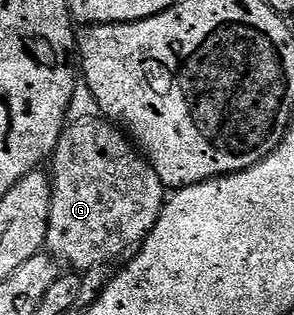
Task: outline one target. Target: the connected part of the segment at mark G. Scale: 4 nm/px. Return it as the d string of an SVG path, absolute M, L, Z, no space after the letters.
M102 118L72 122L55 146L50 163L51 208L46 250L60 264L68 263L76 267L79 273L102 268L102 263L117 258L122 251L130 252L146 239L157 217L163 212L165 188L161 177L157 177L151 164L133 146L132 140L118 126Z

